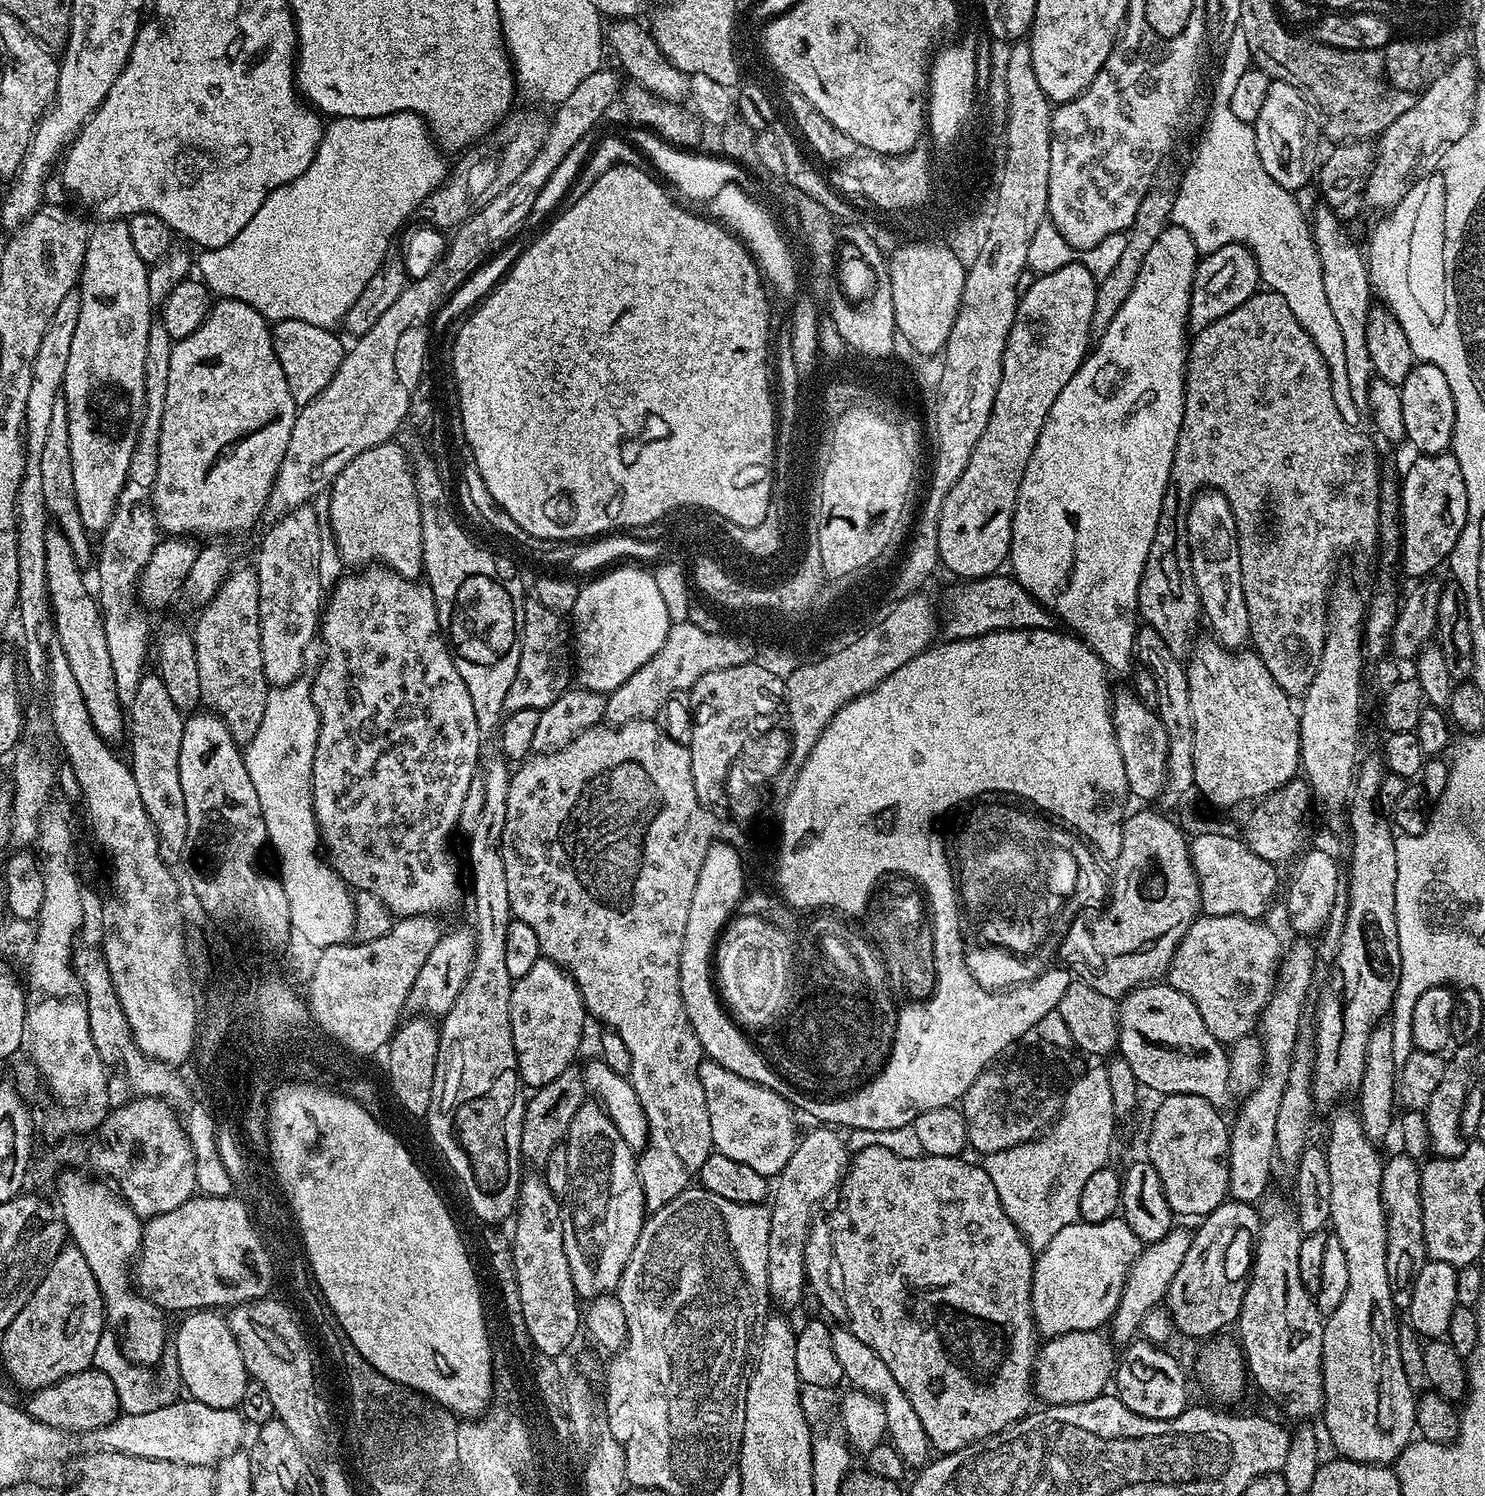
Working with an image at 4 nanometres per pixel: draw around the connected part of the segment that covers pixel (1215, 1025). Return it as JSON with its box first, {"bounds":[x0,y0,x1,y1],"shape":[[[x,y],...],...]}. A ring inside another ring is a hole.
{"bounds":[1166,915,1282,1042],"shape":[[[1197,915],[1190,930],[1186,930],[1182,942],[1178,942],[1166,973],[1167,983],[1186,994],[1186,998],[1190,998],[1194,1006],[1198,1006],[1202,1022],[1206,1022],[1206,1026],[1221,1042],[1233,1042],[1249,1035],[1257,1023],[1264,1001],[1272,995],[1282,959],[1282,944],[1280,948],[1280,936],[1274,929],[1260,923],[1264,922],[1257,922],[1246,916]]]}

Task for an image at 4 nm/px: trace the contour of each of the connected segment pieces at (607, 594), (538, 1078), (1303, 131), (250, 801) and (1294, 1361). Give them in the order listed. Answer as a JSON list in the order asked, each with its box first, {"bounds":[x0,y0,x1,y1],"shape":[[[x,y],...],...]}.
[{"bounds":[570,566,673,694],"shape":[[[626,566],[613,567],[589,579],[588,581],[592,581],[581,587],[578,602],[574,602],[570,613],[573,624],[571,627],[574,629],[574,676],[579,687],[589,688],[591,692],[607,694],[622,686],[622,682],[626,682],[626,678],[630,678],[634,670],[646,666],[646,662],[650,662],[650,658],[658,654],[662,642],[666,642],[669,628],[673,625],[668,617],[666,605],[662,602],[661,591],[658,590],[653,573],[648,568],[646,570],[622,567]]]},{"bounds":[510,958,586,1090],"shape":[[[543,958],[530,966],[527,974],[514,981],[510,994],[510,1026],[516,1051],[516,1071],[521,1081],[535,1090],[554,1082],[562,1070],[573,1067],[580,1048],[586,1009],[580,987],[552,960]]]},{"bounds":[1253,80,1320,192],"shape":[[[1272,80],[1253,128],[1259,160],[1277,188],[1299,192],[1311,178],[1313,181],[1318,166],[1320,127],[1308,101],[1298,90],[1285,80]]]},{"bounds":[179,713,260,806],"shape":[[[191,713],[184,721],[182,750],[179,752],[179,778],[185,805],[228,804],[260,806],[254,784],[246,770],[243,753],[234,743],[229,728],[215,713]]]},{"bounds":[1238,1200,1325,1418],"shape":[[[1276,1200],[1272,1204],[1272,1209],[1267,1213],[1263,1213],[1260,1221],[1260,1230],[1256,1234],[1256,1247],[1252,1257],[1252,1270],[1248,1274],[1248,1285],[1246,1286],[1246,1294],[1242,1298],[1242,1310],[1238,1321],[1238,1329],[1240,1328],[1240,1336],[1238,1342],[1242,1347],[1247,1369],[1250,1376],[1256,1379],[1256,1384],[1269,1396],[1272,1400],[1277,1400],[1286,1411],[1292,1416],[1304,1416],[1300,1418],[1312,1418],[1308,1416],[1319,1417],[1324,1410],[1324,1371],[1322,1370],[1322,1334],[1324,1333],[1325,1317],[1321,1316],[1318,1306],[1316,1305],[1316,1297],[1313,1293],[1306,1290],[1306,1286],[1302,1286],[1302,1274],[1298,1270],[1298,1246],[1302,1246],[1302,1233],[1300,1224],[1296,1220],[1295,1211],[1284,1200]]]}]

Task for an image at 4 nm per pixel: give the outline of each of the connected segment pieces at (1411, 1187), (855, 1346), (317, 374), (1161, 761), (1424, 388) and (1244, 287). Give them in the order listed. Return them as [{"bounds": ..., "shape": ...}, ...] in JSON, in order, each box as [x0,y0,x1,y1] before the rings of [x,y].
[{"bounds":[1382,1155,1429,1293],"shape":[[[1405,1155],[1387,1157],[1382,1172],[1382,1202],[1388,1223],[1386,1264],[1390,1282],[1397,1293],[1407,1293],[1415,1282],[1416,1275],[1429,1259],[1422,1234],[1422,1202],[1420,1201],[1420,1169],[1415,1159]]]},{"bounds":[831,1326,932,1468],"shape":[[[844,1326],[833,1329],[831,1346],[834,1348],[834,1354],[837,1355],[838,1364],[842,1366],[847,1383],[852,1383],[857,1391],[865,1392],[881,1402],[886,1414],[887,1437],[903,1458],[905,1465],[914,1466],[913,1468],[921,1467],[923,1462],[929,1459],[928,1452],[931,1453],[932,1450],[931,1444],[928,1443],[928,1435],[922,1428],[914,1406],[910,1405],[905,1391],[894,1380],[885,1362],[870,1349],[870,1346],[855,1338],[854,1334],[850,1334]]]},{"bounds":[271,320,345,406],"shape":[[[277,320],[271,330],[274,354],[282,366],[286,386],[290,386],[290,398],[294,398],[297,406],[309,404],[319,392],[326,390],[330,378],[334,378],[344,357],[345,345],[340,345],[335,331],[310,326],[310,322],[301,320]]]},{"bounds":[1112,690,1168,800],"shape":[[[1132,690],[1112,696],[1112,725],[1126,766],[1128,791],[1140,800],[1152,800],[1163,793],[1168,782],[1168,735],[1155,711],[1147,709]]]},{"bounds":[1398,362,1454,454],"shape":[[[1416,362],[1398,387],[1407,443],[1412,443],[1420,454],[1449,451],[1454,434],[1454,394],[1450,390],[1450,382],[1446,382],[1446,374],[1442,374],[1438,366]]]},{"bounds":[1187,244,1261,330],"shape":[[[1227,244],[1207,253],[1196,265],[1187,327],[1192,330],[1202,329],[1210,326],[1210,322],[1230,314],[1230,310],[1238,310],[1238,306],[1256,295],[1261,284],[1256,256],[1245,244]]]}]

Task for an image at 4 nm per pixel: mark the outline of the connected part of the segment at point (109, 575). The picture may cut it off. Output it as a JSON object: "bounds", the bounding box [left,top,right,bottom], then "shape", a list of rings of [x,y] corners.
{"bounds":[99,462,158,706],"shape":[[[140,462],[133,463],[124,489],[120,491],[116,510],[100,538],[99,595],[120,596],[106,608],[104,633],[106,646],[110,646],[110,666],[114,666],[114,686],[118,686],[118,698],[124,706],[131,706],[134,702],[145,671],[143,668],[148,644],[148,624],[139,616],[141,609],[137,607],[138,602],[133,592],[140,573],[150,562],[158,543],[158,525],[150,503],[153,479],[153,473],[149,469],[147,472]]]}

